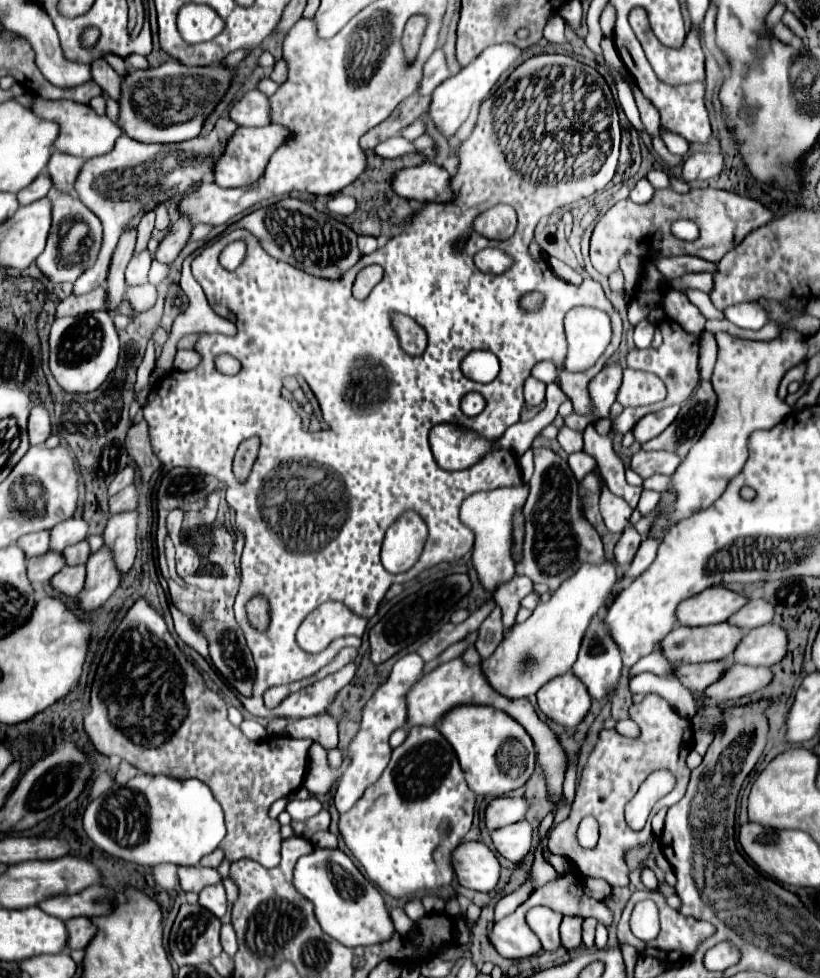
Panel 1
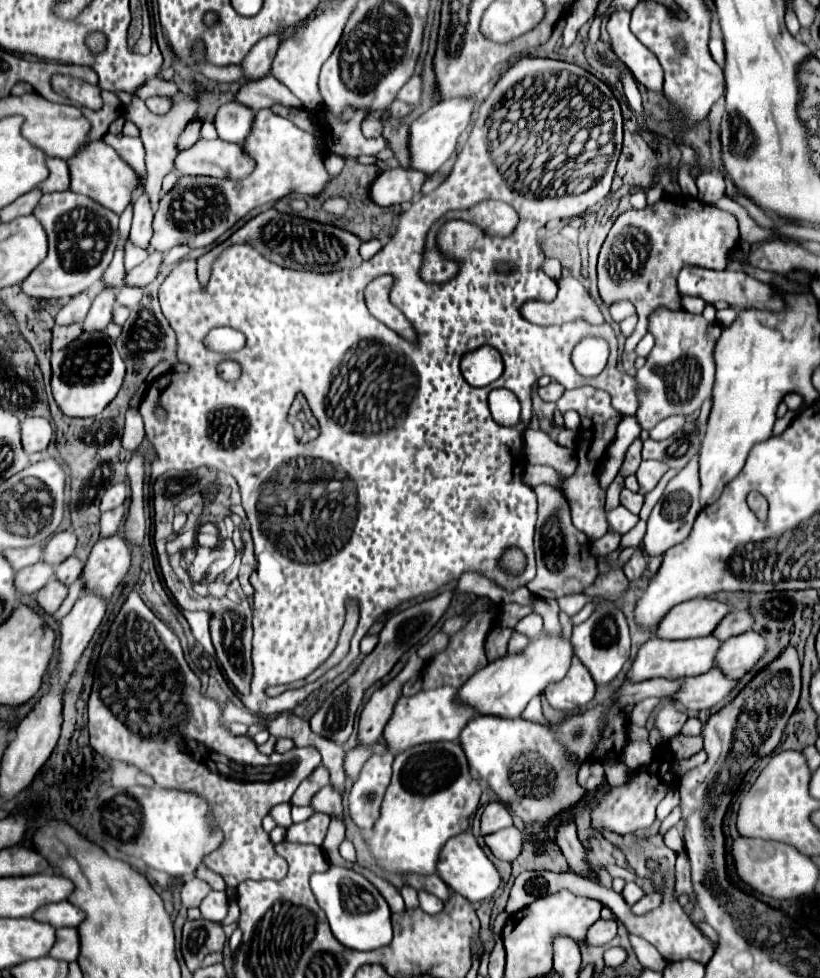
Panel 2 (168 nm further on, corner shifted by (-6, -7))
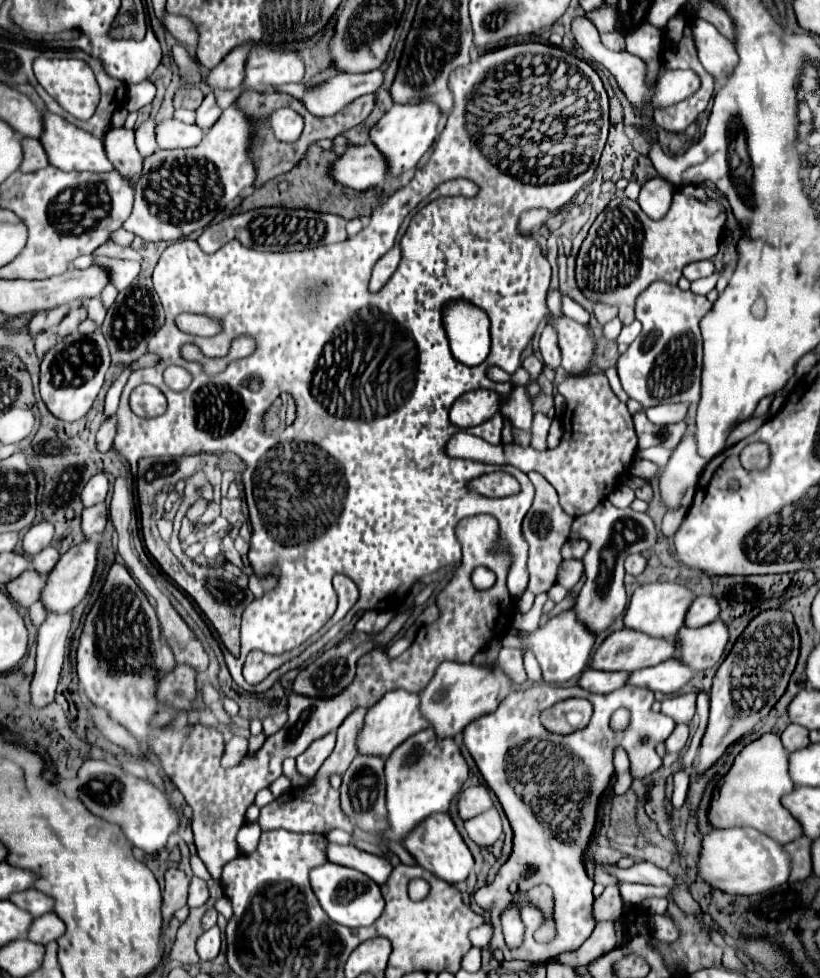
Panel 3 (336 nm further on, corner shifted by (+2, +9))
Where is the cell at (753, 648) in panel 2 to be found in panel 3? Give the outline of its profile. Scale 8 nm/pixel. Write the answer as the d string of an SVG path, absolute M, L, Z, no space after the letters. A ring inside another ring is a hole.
M715 620L701 628L681 628L679 634L681 660L691 666L695 672L713 668L725 654L729 642L729 628L723 620Z

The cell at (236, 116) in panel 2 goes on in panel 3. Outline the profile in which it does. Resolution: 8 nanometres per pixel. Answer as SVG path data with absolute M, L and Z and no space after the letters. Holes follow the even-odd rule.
M209 92L203 100L203 104L197 108L197 126L201 126L203 130L209 130L219 120L221 112L223 110L217 106L213 92Z

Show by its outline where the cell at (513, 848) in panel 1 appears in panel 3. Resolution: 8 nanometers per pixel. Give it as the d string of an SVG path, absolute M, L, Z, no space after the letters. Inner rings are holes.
M491 808L489 812L483 812L481 816L475 816L475 818L467 820L465 828L467 828L471 840L477 842L481 848L493 846L499 840L499 836L503 834L501 816L495 808Z

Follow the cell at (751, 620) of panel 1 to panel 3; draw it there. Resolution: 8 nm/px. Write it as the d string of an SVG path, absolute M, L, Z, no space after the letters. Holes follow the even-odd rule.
M697 596L687 612L685 626L689 628L701 628L705 624L711 624L719 616L719 604L713 600L713 596Z

